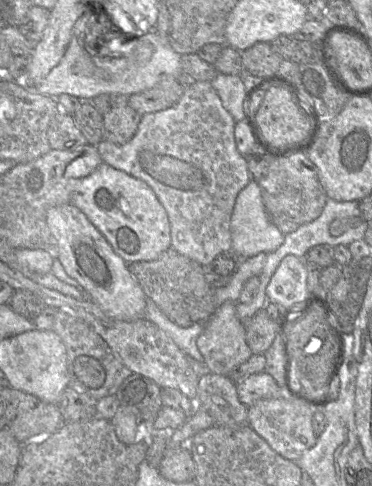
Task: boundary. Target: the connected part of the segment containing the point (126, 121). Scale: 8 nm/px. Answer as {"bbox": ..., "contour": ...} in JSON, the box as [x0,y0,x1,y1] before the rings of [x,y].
{"bbox":[103,96,141,145],"contour":[[[117,96],[117,104],[103,115],[103,139],[117,145],[130,141],[135,133],[141,116],[127,102],[128,96]]]}

